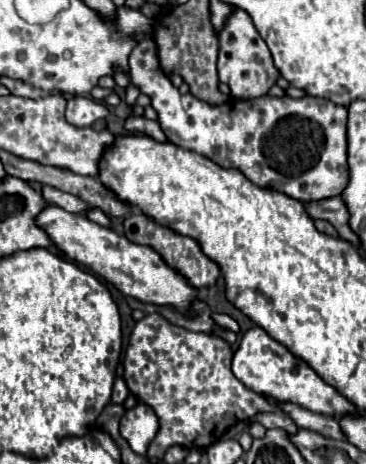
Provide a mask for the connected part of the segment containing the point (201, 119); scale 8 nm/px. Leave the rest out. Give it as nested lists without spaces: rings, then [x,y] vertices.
[[[151,37],[141,39],[129,55],[129,75],[131,83],[145,95],[151,97],[151,107],[159,113],[161,129],[167,139],[177,147],[195,151],[203,157],[209,157],[213,163],[225,169],[239,169],[251,183],[281,191],[303,203],[321,201],[327,197],[337,197],[349,183],[349,165],[347,165],[347,109],[335,105],[329,99],[321,97],[271,97],[263,95],[257,99],[229,99],[223,105],[209,105],[195,95],[179,93],[179,89],[163,73],[155,41]]]

